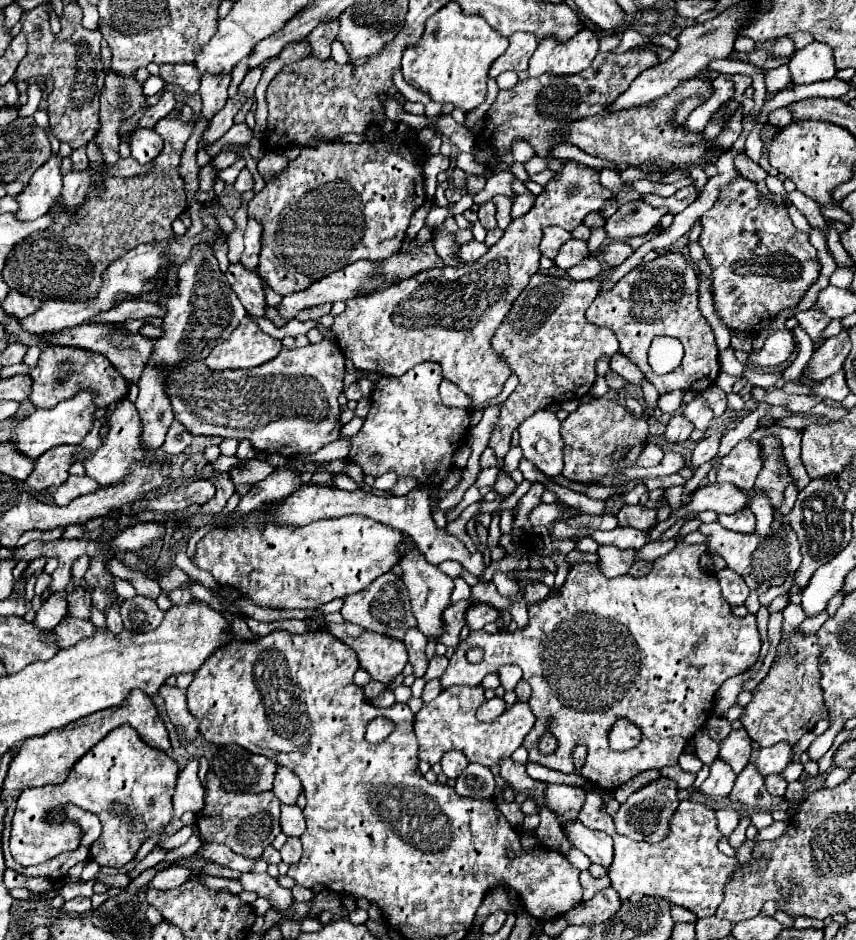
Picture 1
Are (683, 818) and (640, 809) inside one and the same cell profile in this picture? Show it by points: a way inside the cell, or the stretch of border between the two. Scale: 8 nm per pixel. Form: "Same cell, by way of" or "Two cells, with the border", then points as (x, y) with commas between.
Two cells, with the border (614, 818), (618, 833), (636, 841), (659, 843), (668, 834), (669, 820), (678, 808), (680, 801)

